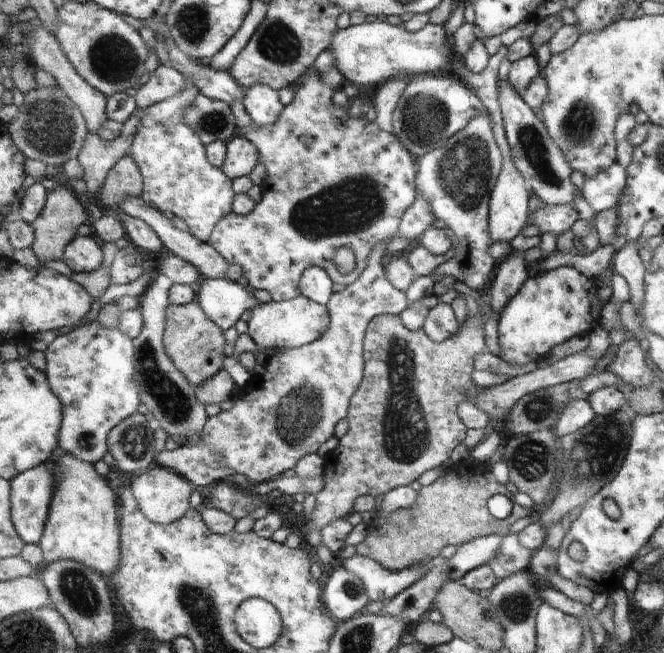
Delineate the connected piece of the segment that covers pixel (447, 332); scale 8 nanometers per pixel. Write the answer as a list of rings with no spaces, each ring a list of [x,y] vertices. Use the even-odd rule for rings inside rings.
[[[441,302],[429,310],[423,324],[424,332],[429,335],[430,340],[438,343],[458,334],[460,327],[461,323],[453,308]]]

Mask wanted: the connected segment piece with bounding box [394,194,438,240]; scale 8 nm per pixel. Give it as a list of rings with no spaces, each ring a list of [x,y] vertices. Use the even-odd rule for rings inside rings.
[[[418,194],[416,202],[405,212],[402,219],[402,230],[398,232],[398,236],[394,236],[394,239],[404,238],[406,240],[406,238],[410,238],[410,240],[418,240],[421,234],[435,221],[438,220],[434,218],[434,214],[430,210],[428,200],[422,194]]]

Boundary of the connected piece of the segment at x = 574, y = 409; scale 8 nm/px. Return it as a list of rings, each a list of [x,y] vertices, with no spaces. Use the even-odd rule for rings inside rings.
[[[583,396],[574,399],[556,420],[552,432],[556,437],[563,437],[571,432],[580,431],[596,418],[592,405]]]

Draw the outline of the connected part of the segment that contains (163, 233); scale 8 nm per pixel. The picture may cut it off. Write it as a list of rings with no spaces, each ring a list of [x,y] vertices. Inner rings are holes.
[[[143,197],[130,200],[130,202],[126,203],[120,210],[125,211],[130,214],[130,216],[135,216],[136,218],[141,218],[148,222],[164,241],[167,247],[167,253],[173,253],[174,255],[180,256],[180,258],[184,258],[184,260],[188,260],[206,279],[228,279],[227,271],[230,263],[222,258],[222,255],[212,244],[200,242],[195,236],[192,236],[190,231],[186,232],[174,226],[172,218],[168,218],[168,216],[164,214],[164,211],[161,211],[158,207],[148,204]]]

